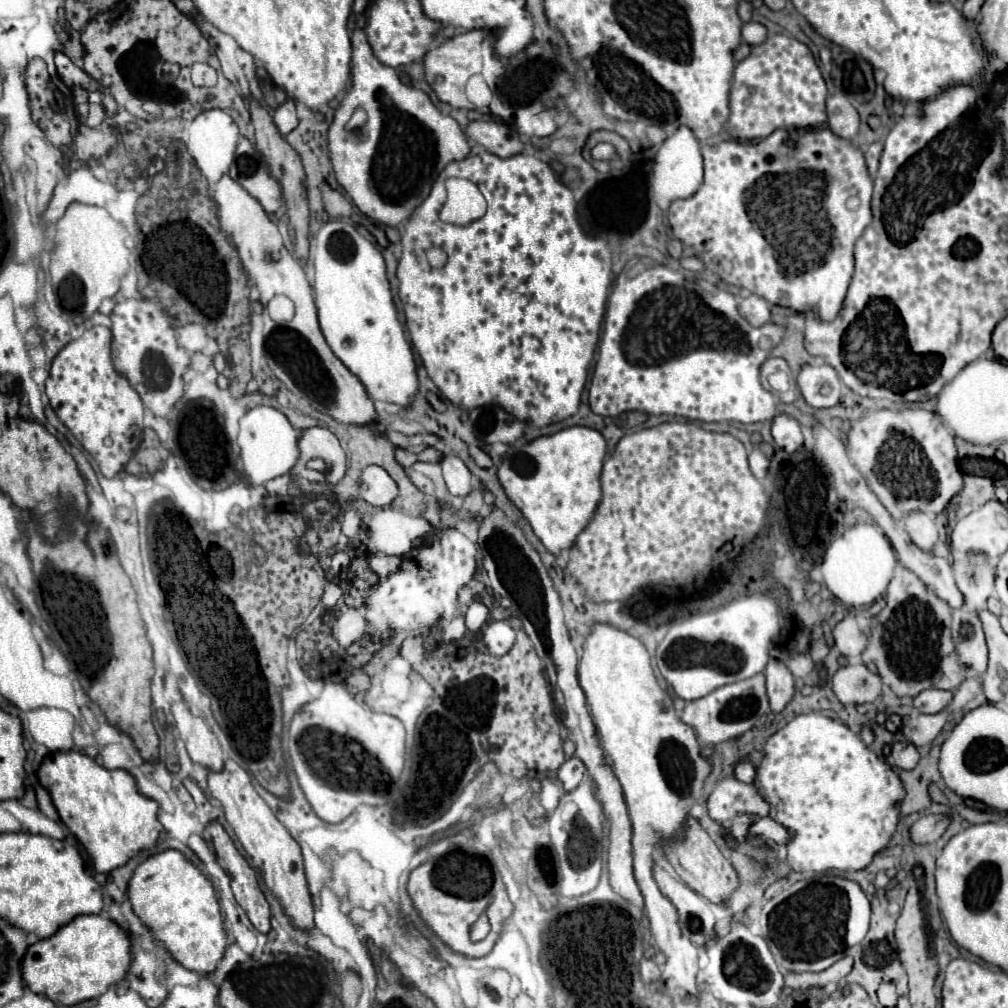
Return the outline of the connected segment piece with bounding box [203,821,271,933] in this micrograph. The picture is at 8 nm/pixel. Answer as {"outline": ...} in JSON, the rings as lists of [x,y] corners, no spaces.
{"outline":[[[213,821],[211,825],[207,825],[207,829],[203,831],[203,837],[205,837],[205,841],[209,843],[209,847],[213,849],[213,853],[217,855],[219,865],[221,865],[221,867],[225,869],[225,873],[231,877],[231,889],[233,889],[233,895],[235,895],[237,903],[245,909],[249,921],[255,925],[257,931],[269,933],[269,929],[271,929],[271,923],[269,923],[269,919],[271,919],[271,907],[269,907],[269,901],[265,899],[263,891],[261,891],[259,881],[257,881],[257,875],[255,875],[255,871],[251,869],[251,865],[247,863],[247,859],[237,851],[237,847],[233,845],[231,837],[227,835],[227,831],[223,829],[221,823]]]}

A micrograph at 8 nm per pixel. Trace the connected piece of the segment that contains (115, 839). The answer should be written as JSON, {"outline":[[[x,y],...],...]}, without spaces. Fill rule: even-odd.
{"outline":[[[75,749],[57,751],[45,757],[39,767],[39,781],[49,789],[61,821],[85,847],[99,873],[109,873],[139,851],[155,847],[163,833],[163,825],[157,819],[157,801],[139,793],[135,777],[125,769],[109,771]]]}

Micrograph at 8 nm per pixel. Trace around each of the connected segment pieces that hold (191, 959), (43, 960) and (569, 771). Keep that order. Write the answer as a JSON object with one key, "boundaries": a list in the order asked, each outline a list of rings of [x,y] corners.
{"boundaries":[[[[177,849],[147,857],[129,881],[129,901],[135,915],[165,943],[171,955],[197,973],[213,973],[227,951],[227,931],[213,883]]],[[[79,915],[71,923],[63,925],[55,935],[49,939],[43,939],[27,949],[27,955],[21,963],[23,981],[25,985],[39,995],[49,997],[51,1001],[63,1003],[63,1005],[77,1005],[89,999],[97,999],[103,995],[109,987],[115,987],[123,981],[123,975],[127,975],[127,963],[131,963],[131,937],[127,931],[123,931],[115,921],[111,921],[105,915]]],[[[579,757],[567,759],[567,761],[559,767],[559,771],[557,771],[557,777],[559,777],[559,781],[563,783],[563,789],[565,789],[565,791],[575,789],[575,787],[583,781],[583,775],[585,775],[585,765],[583,765],[583,761],[581,761]]]]}

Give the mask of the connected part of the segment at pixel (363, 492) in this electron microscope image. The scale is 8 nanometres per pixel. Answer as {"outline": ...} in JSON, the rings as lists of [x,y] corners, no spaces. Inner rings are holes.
{"outline":[[[371,465],[363,471],[361,475],[361,487],[359,487],[359,495],[361,499],[365,499],[369,505],[373,507],[385,507],[391,505],[395,501],[399,493],[397,483],[387,475],[387,471],[383,471],[377,465]]]}

